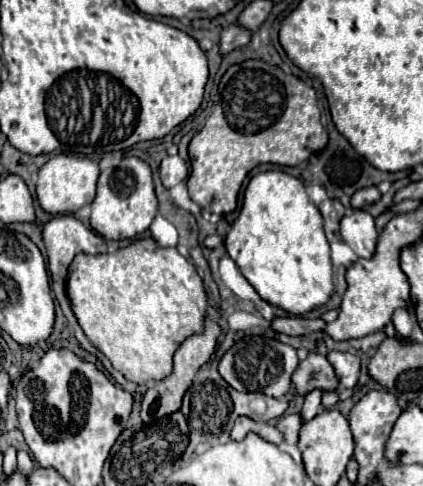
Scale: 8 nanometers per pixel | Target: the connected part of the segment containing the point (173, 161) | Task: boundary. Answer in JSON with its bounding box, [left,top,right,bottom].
[159,156,189,188]

